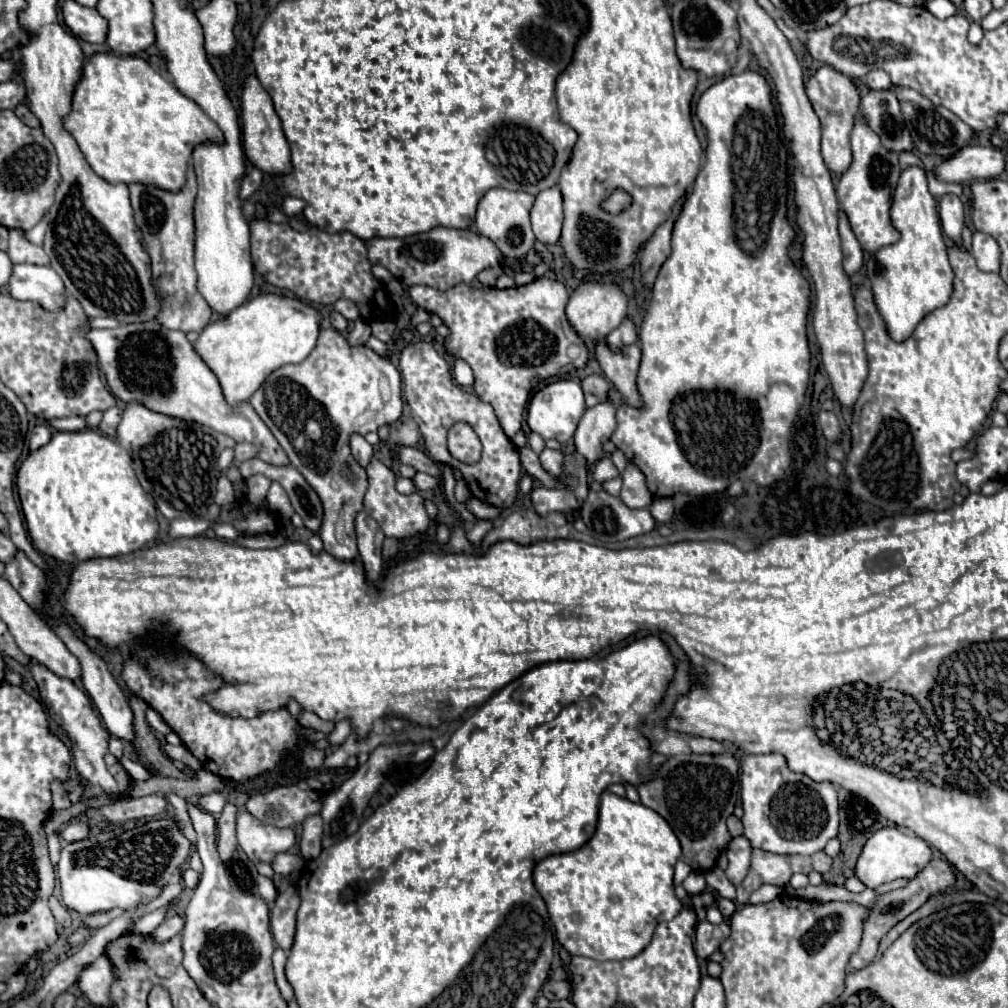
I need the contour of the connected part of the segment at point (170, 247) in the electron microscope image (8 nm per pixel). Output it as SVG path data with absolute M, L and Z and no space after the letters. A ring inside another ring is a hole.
M193 167L187 171L187 185L179 193L161 191L155 187L143 187L139 183L129 185L131 207L135 225L143 235L143 247L151 259L151 283L159 299L159 313L155 321L167 329L179 329L183 333L201 333L211 321L211 307L197 291L197 273L193 267L193 247L195 247L195 225L193 225L193 205L197 195L197 181Z

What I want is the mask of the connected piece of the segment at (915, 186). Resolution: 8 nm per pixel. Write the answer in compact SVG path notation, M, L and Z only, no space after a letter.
M909 167L909 169L905 169L905 171L901 173L901 181L899 181L897 191L895 191L895 195L893 195L891 221L893 221L895 229L901 233L901 239L899 239L897 243L893 243L893 245L887 245L885 249L879 249L879 251L867 261L867 281L865 281L865 287L869 287L871 293L873 293L875 307L877 307L879 315L881 315L883 321L885 321L885 327L887 327L887 331L889 331L889 337L891 337L893 341L901 343L901 341L905 341L907 337L913 335L915 327L919 325L919 321L921 321L927 313L931 313L931 311L935 311L935 309L947 305L947 301L949 301L949 297L951 297L951 293L953 293L953 269L951 269L949 259L947 259L947 243L945 243L945 237L943 237L943 233L941 233L941 221L939 221L939 213L937 213L937 201L933 199L933 195L931 195L929 189L927 189L927 179L925 179L925 171L923 171L923 169L919 169L919 167Z

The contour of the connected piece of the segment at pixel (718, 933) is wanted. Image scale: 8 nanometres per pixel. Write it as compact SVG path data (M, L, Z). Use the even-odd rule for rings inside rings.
M701 921L695 929L695 953L701 959L709 959L713 951L719 949L721 941L729 937L729 925L711 925L709 921Z

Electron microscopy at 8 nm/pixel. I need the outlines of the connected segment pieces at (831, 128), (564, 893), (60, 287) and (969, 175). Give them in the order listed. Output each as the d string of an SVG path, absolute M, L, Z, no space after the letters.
M825 65L815 71L815 75L805 85L807 97L821 121L821 153L825 159L825 165L833 173L845 173L851 165L851 145L849 145L849 133L853 127L853 117L859 109L859 93L853 81L839 73L837 69Z
M605 791L601 795L595 835L577 851L551 855L539 861L533 871L535 887L547 905L557 941L571 955L591 959L629 959L641 953L649 945L655 927L661 921L673 919L683 907L673 889L673 867L679 855L679 839L659 813L641 803L631 803L629 799L621 799L611 791Z
M15 265L7 291L19 301L33 301L47 311L61 311L67 303L67 289L49 265Z
M969 145L965 149L961 149L959 153L955 153L951 159L945 159L937 169L935 175L941 181L947 183L969 183L973 179L993 179L999 177L1005 171L1005 153L995 149L995 147L981 147L981 145Z

